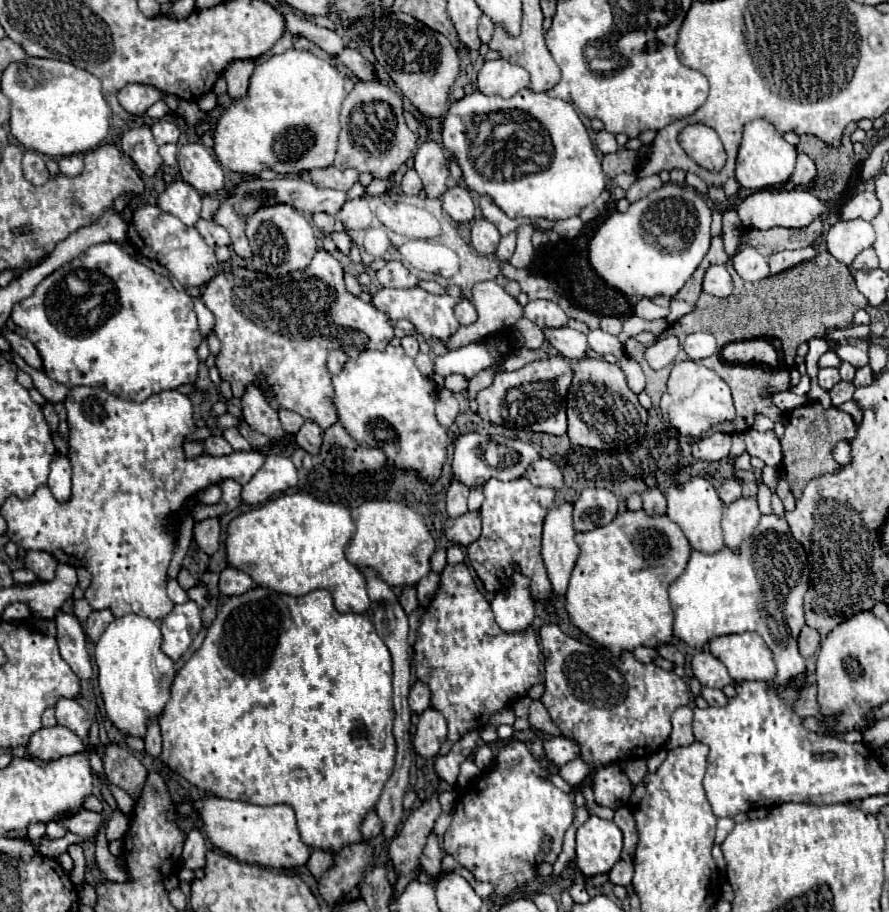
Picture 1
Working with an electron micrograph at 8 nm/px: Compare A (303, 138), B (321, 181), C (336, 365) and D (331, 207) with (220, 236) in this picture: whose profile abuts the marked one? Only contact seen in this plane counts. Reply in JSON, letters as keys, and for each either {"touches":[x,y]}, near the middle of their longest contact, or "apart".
{"A":"apart","B":"apart","C":"apart","D":{"touches":[224,228]}}

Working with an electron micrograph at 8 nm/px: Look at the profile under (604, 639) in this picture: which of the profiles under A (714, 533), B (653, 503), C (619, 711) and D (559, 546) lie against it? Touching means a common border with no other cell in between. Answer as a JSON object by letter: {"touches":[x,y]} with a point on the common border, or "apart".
{"A":{"touches":[681,531]},"B":{"touches":[652,515]},"C":{"touches":[612,653]},"D":{"touches":[575,562]}}

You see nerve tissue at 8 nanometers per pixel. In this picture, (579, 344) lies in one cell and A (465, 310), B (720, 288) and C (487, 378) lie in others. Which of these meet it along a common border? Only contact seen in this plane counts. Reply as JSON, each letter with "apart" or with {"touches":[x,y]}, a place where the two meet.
{"A":"apart","B":"apart","C":"apart"}

